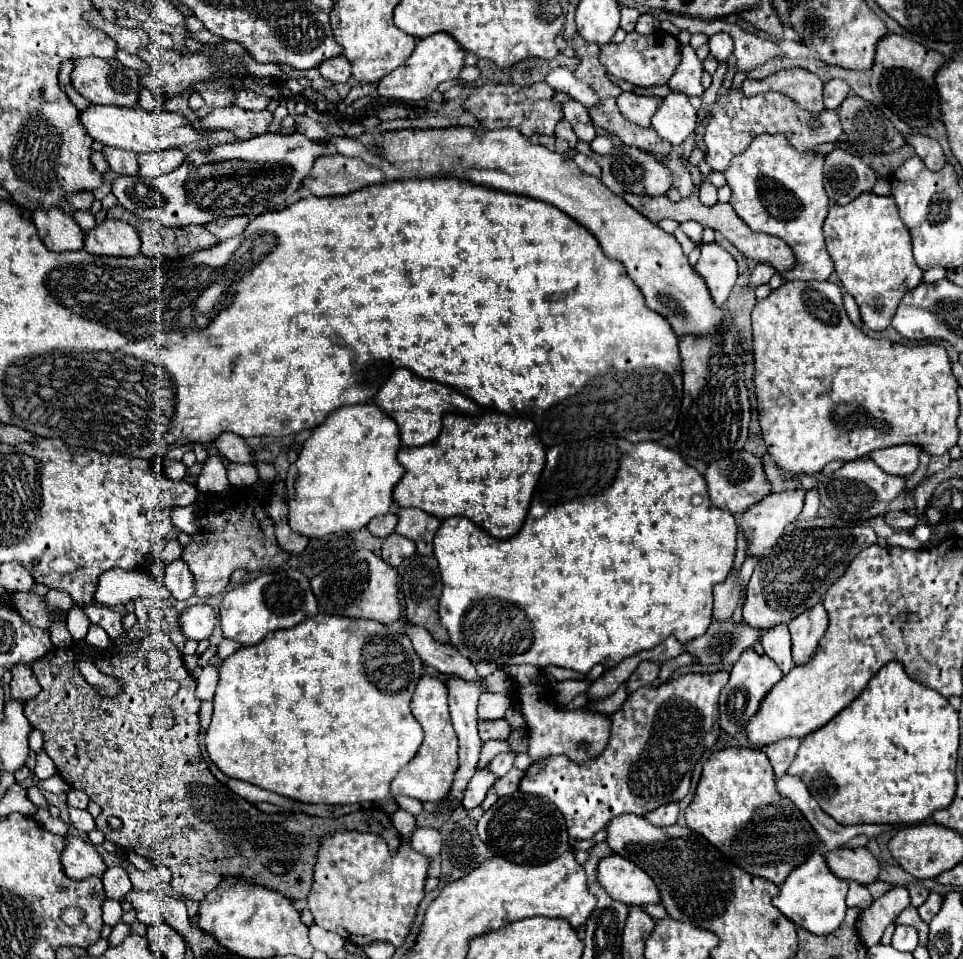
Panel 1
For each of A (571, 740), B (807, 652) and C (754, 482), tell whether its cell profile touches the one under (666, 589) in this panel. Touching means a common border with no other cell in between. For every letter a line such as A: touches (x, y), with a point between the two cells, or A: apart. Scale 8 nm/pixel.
A: touches (522, 664)
B: apart
C: touches (712, 503)

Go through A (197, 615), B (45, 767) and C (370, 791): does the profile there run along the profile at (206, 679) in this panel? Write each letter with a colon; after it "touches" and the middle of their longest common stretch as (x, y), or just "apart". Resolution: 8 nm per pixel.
A: apart
B: apart
C: touches (217, 684)

